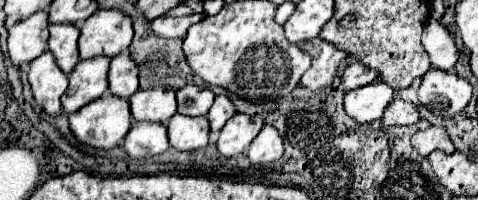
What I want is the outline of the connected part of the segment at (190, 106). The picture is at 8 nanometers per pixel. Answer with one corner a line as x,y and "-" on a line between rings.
185,86
177,90
177,112
183,116
205,116
215,100
209,88

